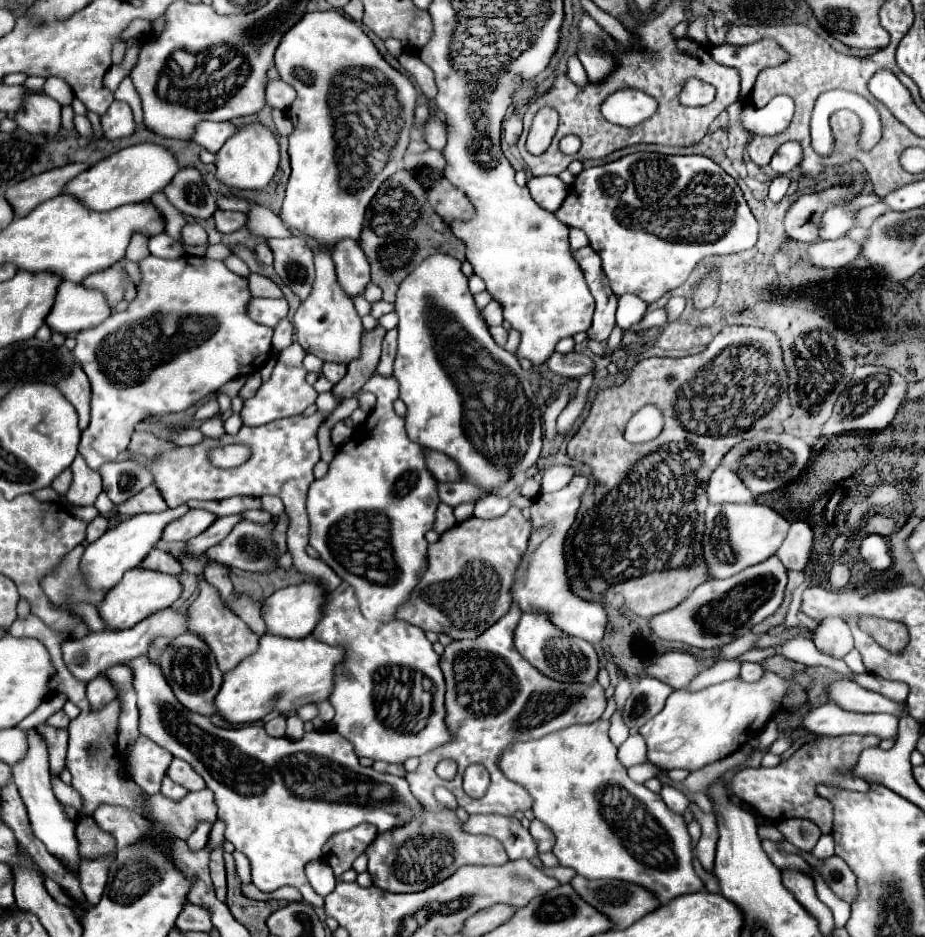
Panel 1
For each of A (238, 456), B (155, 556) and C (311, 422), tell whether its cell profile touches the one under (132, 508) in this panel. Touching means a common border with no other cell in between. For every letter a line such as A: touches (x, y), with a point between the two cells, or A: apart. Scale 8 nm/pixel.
A: apart
B: apart
C: touches (160, 495)

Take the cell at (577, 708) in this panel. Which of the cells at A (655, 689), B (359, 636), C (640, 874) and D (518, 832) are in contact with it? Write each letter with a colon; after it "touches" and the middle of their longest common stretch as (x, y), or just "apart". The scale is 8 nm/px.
A: apart
B: touches (446, 711)
C: touches (529, 740)
D: touches (493, 813)

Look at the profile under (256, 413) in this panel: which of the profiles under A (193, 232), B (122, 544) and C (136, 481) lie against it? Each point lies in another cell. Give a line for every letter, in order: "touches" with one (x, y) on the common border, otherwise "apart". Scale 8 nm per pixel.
A: apart
B: apart
C: apart

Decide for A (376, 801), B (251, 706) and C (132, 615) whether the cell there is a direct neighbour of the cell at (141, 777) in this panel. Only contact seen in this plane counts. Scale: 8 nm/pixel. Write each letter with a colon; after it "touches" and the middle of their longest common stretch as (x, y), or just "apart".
A: touches (157, 744)
B: apart
C: apart

